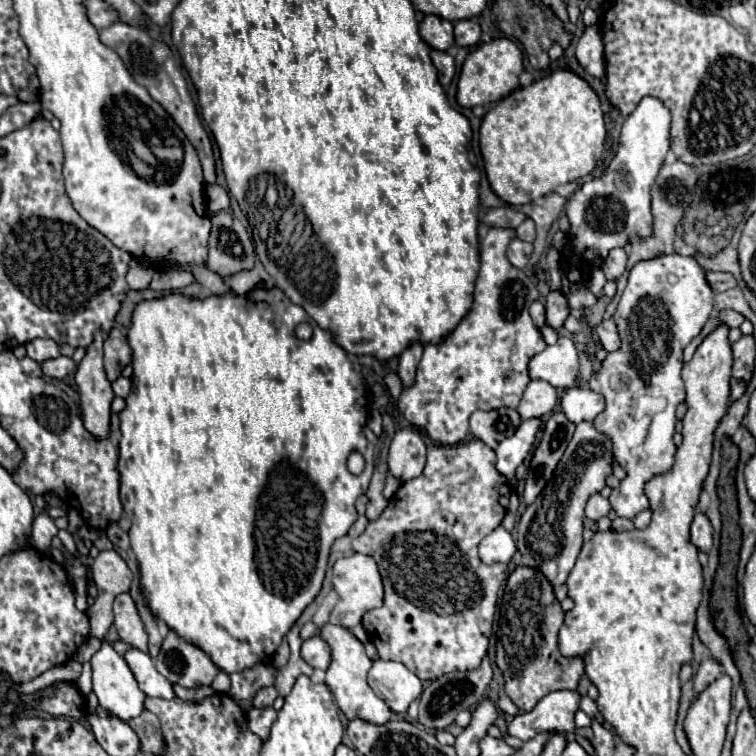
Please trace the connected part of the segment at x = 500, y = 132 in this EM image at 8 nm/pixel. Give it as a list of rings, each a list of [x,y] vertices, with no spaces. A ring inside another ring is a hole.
[[[556,70],[542,80],[512,92],[490,108],[480,126],[480,150],[490,188],[512,206],[530,204],[546,194],[552,194],[560,184],[568,184],[588,176],[602,156],[606,128],[596,92],[586,80],[568,70]]]

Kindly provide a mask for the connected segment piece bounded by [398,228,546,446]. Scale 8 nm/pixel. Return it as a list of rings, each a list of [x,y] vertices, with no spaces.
[[[490,228],[480,240],[480,272],[474,284],[474,302],[460,324],[438,344],[426,344],[422,360],[416,370],[412,386],[402,388],[398,396],[398,410],[406,420],[422,430],[440,444],[458,444],[468,434],[468,418],[474,410],[496,410],[502,406],[516,408],[528,378],[528,360],[546,348],[538,328],[532,324],[528,308],[538,298],[538,290],[524,270],[514,268],[506,260],[506,246],[516,236],[514,230]]]

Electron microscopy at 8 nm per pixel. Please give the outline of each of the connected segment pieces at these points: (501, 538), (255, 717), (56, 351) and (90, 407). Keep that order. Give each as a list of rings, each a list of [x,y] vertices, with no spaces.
[[[498,526],[496,530],[492,530],[478,546],[478,554],[484,564],[510,562],[514,552],[516,552],[514,538],[504,526]]]
[[[252,708],[248,712],[248,728],[262,740],[268,740],[274,720],[276,720],[276,710],[274,708],[264,708],[264,710]]]
[[[36,338],[32,342],[26,344],[26,350],[28,350],[28,356],[36,362],[44,362],[48,358],[58,358],[60,356],[60,346],[54,342],[54,340],[48,340],[48,338]]]
[[[96,336],[76,370],[82,420],[86,430],[98,440],[110,436],[110,404],[114,400],[114,392],[102,364],[102,342],[104,336]]]

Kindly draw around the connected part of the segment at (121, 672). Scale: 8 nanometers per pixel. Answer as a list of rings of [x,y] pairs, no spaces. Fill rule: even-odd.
[[[104,638],[100,650],[90,658],[90,666],[92,666],[92,684],[94,684],[94,694],[98,696],[98,704],[110,712],[112,716],[120,718],[120,720],[130,720],[136,718],[142,710],[144,710],[144,698],[146,694],[138,688],[138,682],[132,674],[132,670],[128,668],[126,660],[114,650],[114,642]]]

